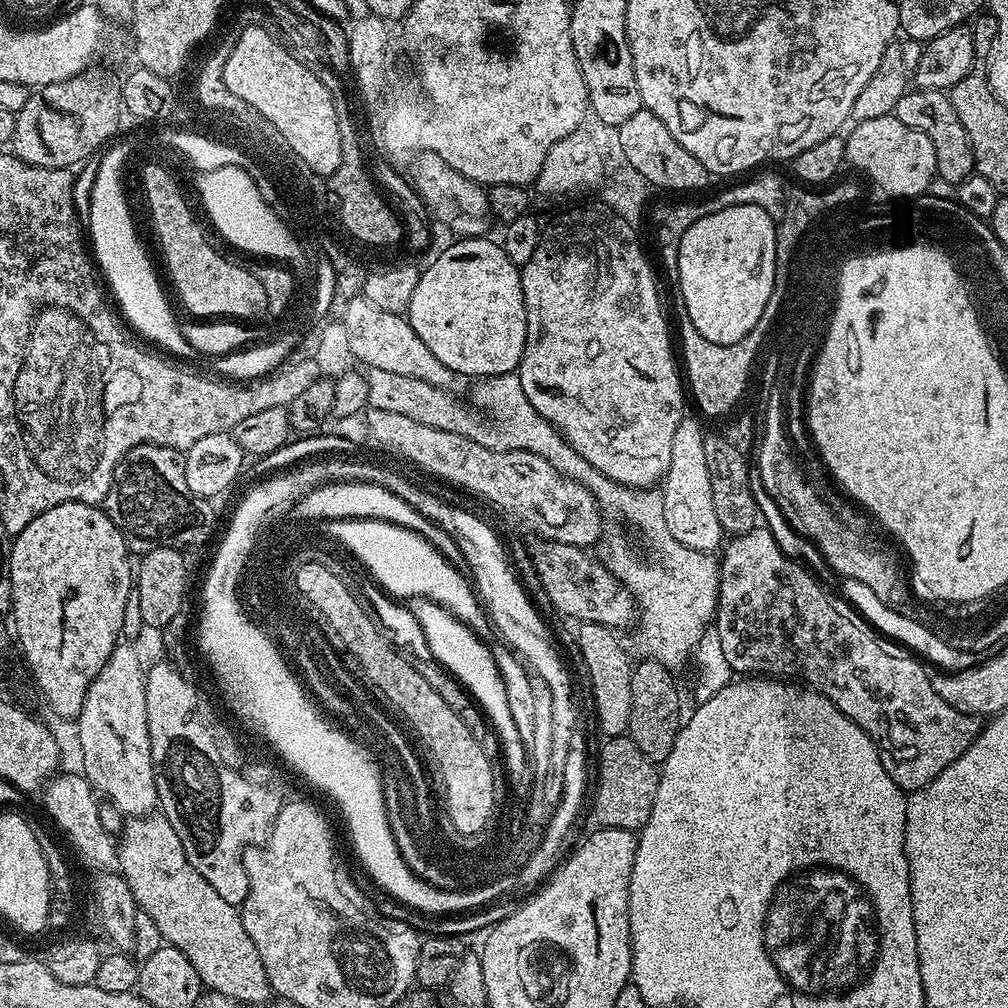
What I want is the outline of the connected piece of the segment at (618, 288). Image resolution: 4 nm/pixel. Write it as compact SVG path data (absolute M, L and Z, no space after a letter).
M593 210L580 213L572 221L562 222L554 231L540 237L538 250L534 250L530 262L520 268L520 285L526 306L526 342L518 375L526 398L530 398L530 406L534 406L534 410L538 410L538 414L542 414L546 422L557 428L568 441L568 445L578 454L582 454L582 458L586 458L586 462L590 462L594 470L628 488L651 488L663 481L670 466L670 445L674 442L674 430L678 430L678 422L682 422L686 415L686 384L678 367L674 336L673 333L672 336L668 333L668 320L664 317L663 306L660 305L656 276L652 273L651 262L644 257L644 248L640 245L636 233L638 232L635 227L625 227L616 216Z

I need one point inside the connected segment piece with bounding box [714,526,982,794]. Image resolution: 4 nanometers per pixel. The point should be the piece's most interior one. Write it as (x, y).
(773, 618)

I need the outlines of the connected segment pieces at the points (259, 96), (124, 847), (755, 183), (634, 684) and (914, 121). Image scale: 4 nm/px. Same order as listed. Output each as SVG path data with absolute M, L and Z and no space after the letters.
M251 24L240 28L240 37L226 61L224 80L231 93L239 94L242 102L256 104L256 109L264 112L265 118L272 120L275 128L280 128L280 133L290 142L290 150L294 150L298 158L303 158L311 168L320 168L326 173L337 166L336 159L342 160L342 118L334 114L330 90L326 90L316 75L306 70L306 66L302 66L302 62L279 43L267 27Z
M163 814L129 819L118 836L116 859L118 872L130 886L137 909L150 914L167 945L181 949L190 959L205 989L239 1000L244 1006L271 999L262 958L246 932L240 908L220 897L214 886L190 866L190 858L186 858L174 826L170 826Z
M756 176L753 180L744 180L741 184L736 184L733 188L724 188L717 194L716 200L708 196L705 200L696 200L700 198L688 198L685 204L664 204L652 216L652 224L656 227L656 240L660 243L660 260L668 266L674 266L678 262L678 250L680 249L680 239L682 234L698 218L706 214L714 214L717 208L729 208L731 204L760 204L770 218L780 221L783 218L783 211L786 210L786 185L776 176Z
M644 658L633 667L630 678L630 722L626 735L658 766L674 750L674 738L680 733L682 723L680 692L672 676L675 676L673 669L662 666L658 660Z
M913 87L905 92L902 98L898 98L898 106L894 114L899 120L906 122L906 126L914 130L922 130L922 134L930 138L936 155L936 175L941 181L944 179L952 186L959 186L975 173L976 163L974 150L970 144L970 134L966 134L966 126L962 126L962 121L958 118L947 91Z

